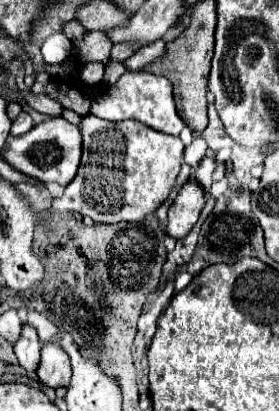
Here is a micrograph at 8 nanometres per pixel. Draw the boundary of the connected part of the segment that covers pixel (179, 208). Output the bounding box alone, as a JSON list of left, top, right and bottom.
[168,179,206,239]

